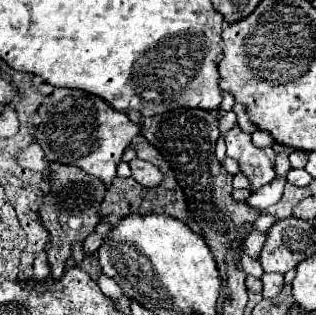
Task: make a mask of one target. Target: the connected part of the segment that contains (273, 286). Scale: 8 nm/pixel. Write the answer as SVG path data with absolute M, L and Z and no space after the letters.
M264 273L262 283L264 283L264 291L262 291L264 299L272 299L282 291L284 275L280 275L280 273Z

